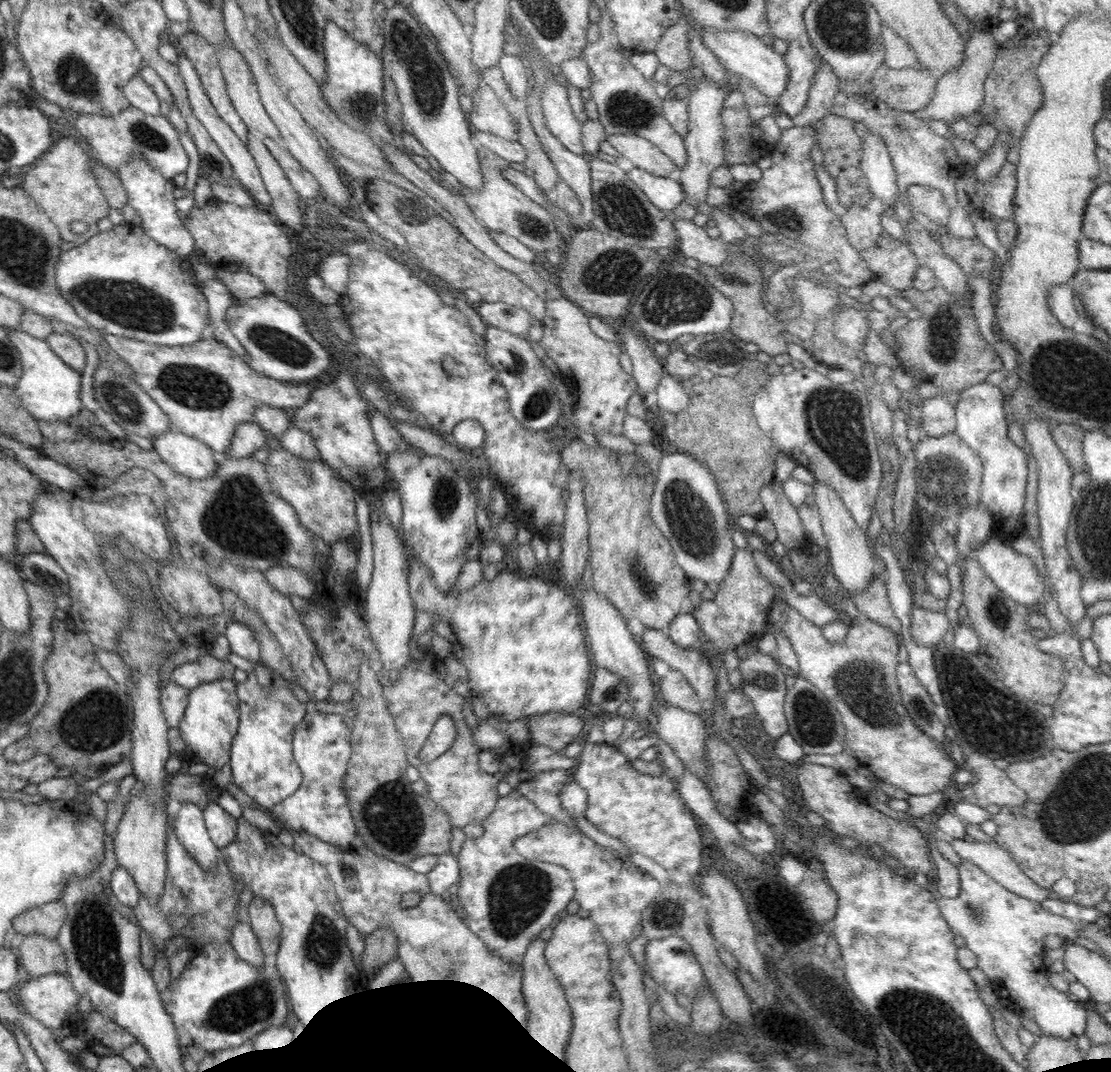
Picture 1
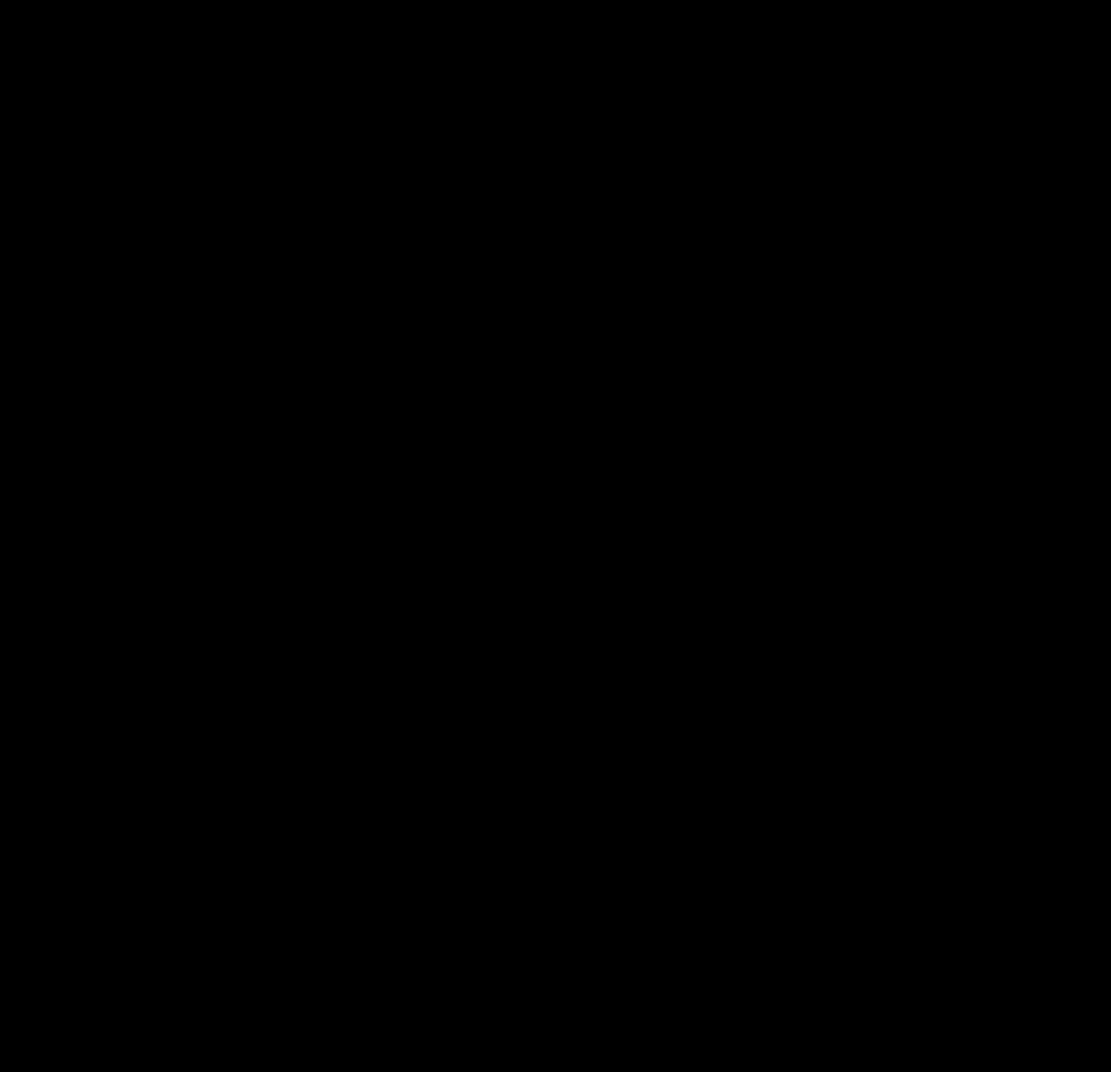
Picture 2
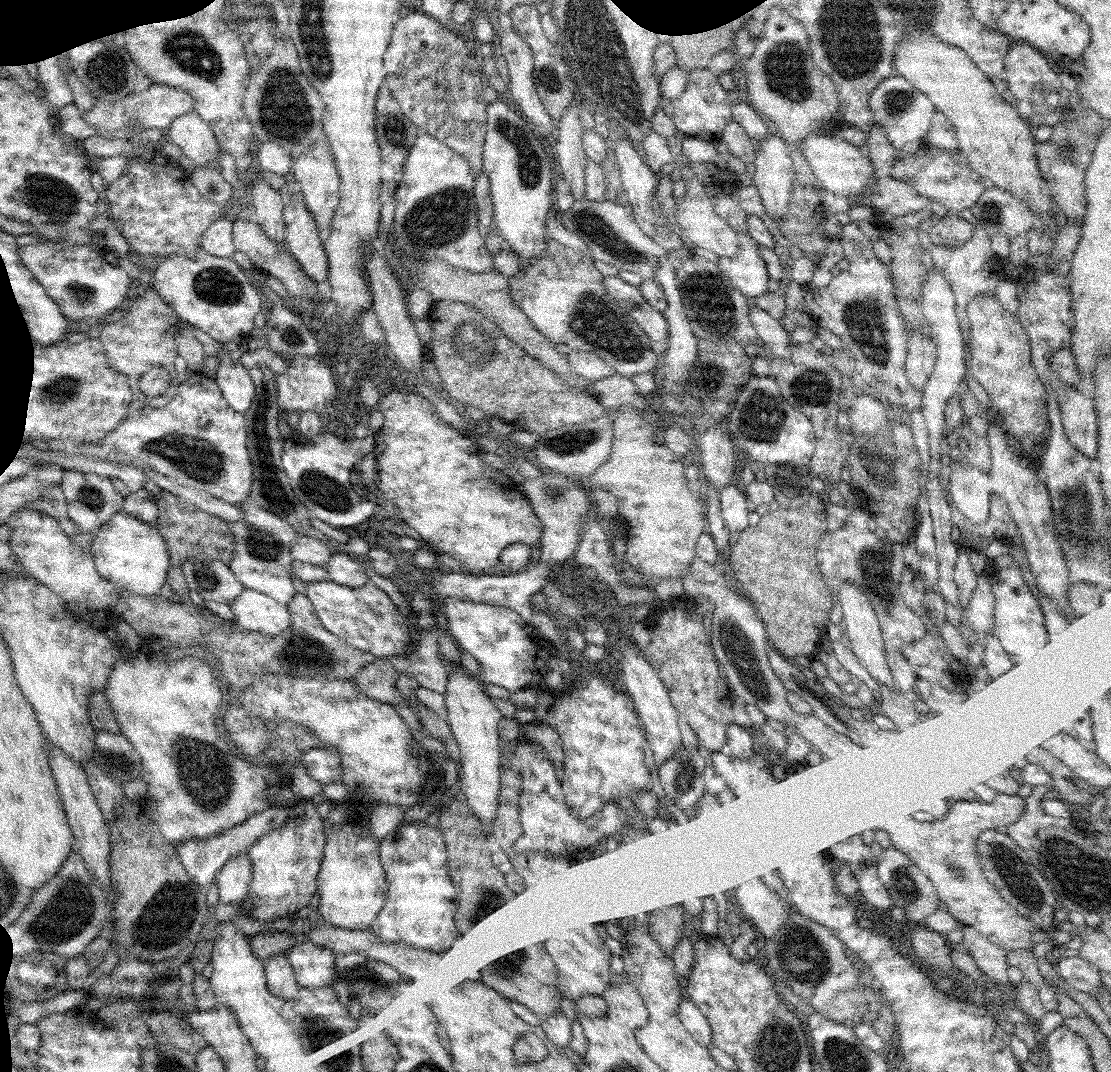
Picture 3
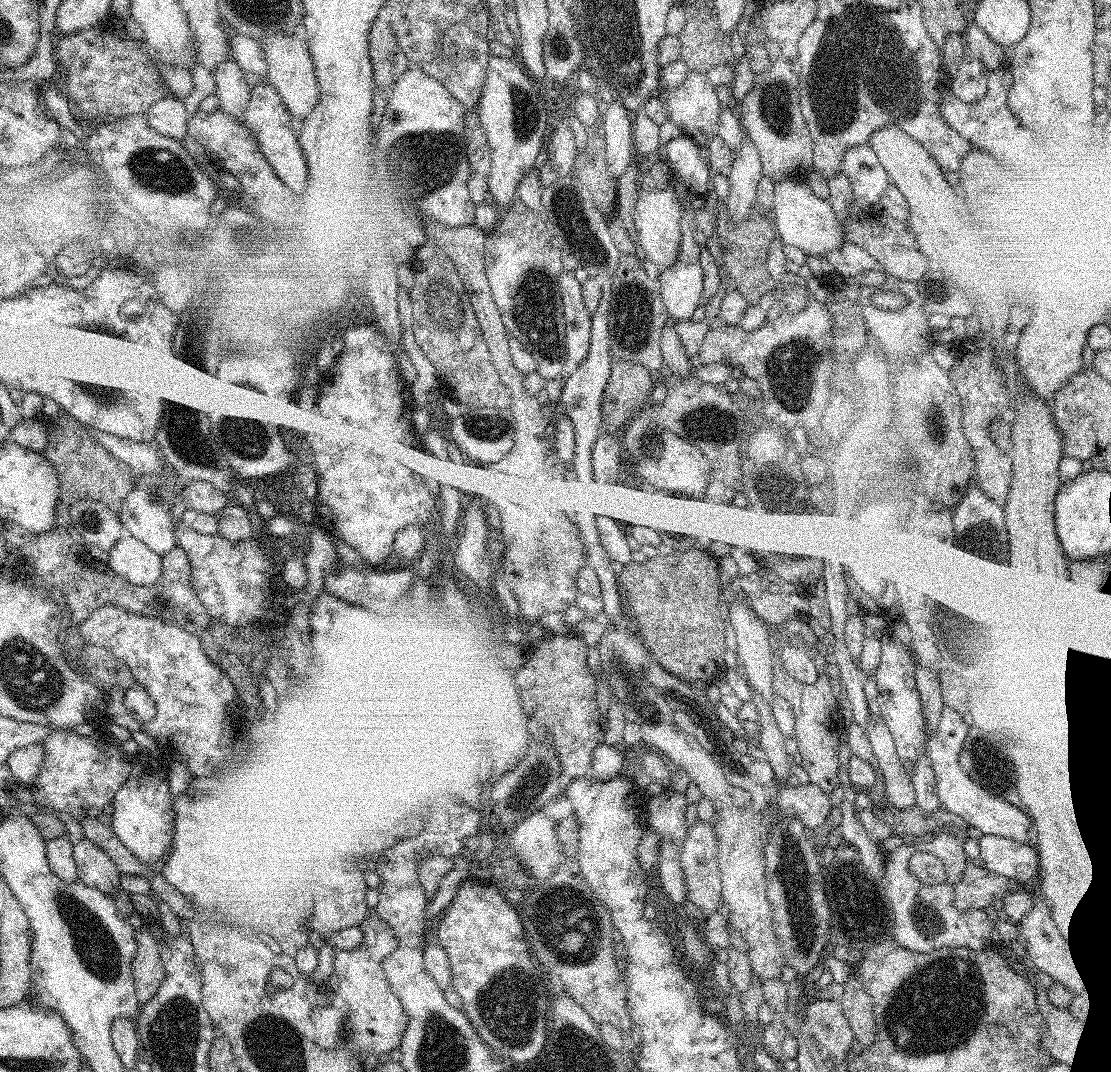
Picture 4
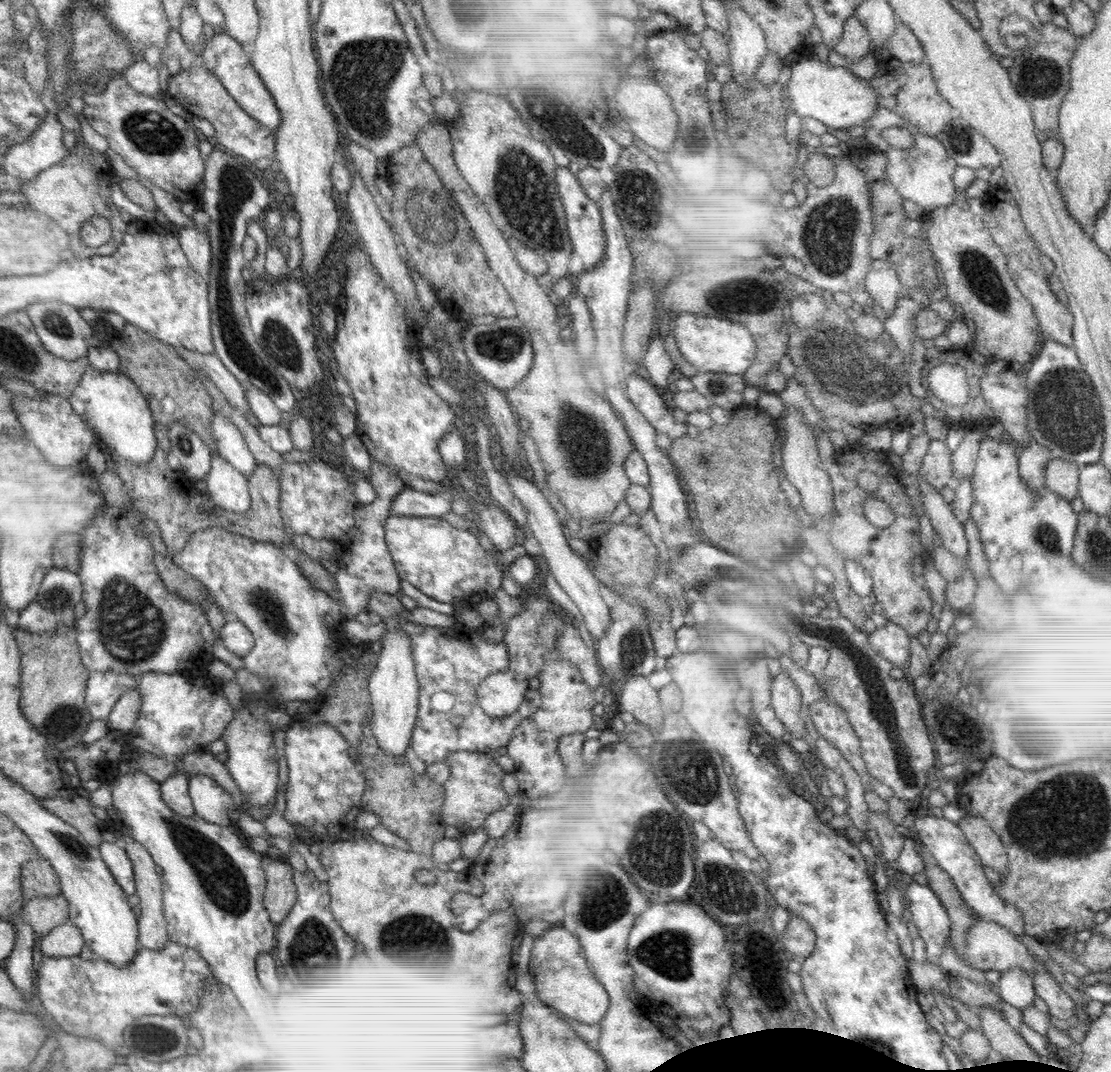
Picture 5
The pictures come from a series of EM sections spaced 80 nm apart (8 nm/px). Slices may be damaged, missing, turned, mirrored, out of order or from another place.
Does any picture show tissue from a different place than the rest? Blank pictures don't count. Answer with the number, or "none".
none

